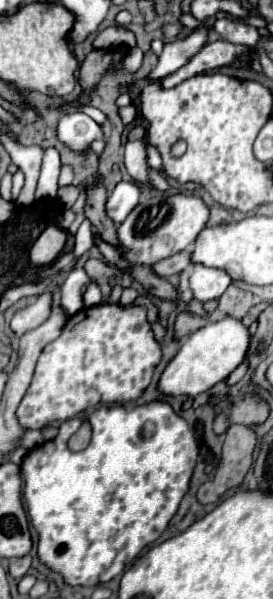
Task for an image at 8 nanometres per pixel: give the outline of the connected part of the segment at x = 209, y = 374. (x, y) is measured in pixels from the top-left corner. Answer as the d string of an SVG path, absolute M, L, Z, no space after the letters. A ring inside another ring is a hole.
M233 317L209 323L195 333L187 337L187 341L181 345L177 355L169 361L165 371L159 377L157 389L167 395L167 397L179 397L179 395L189 395L195 397L207 389L211 389L215 383L223 381L245 357L249 351L249 331L247 327Z

